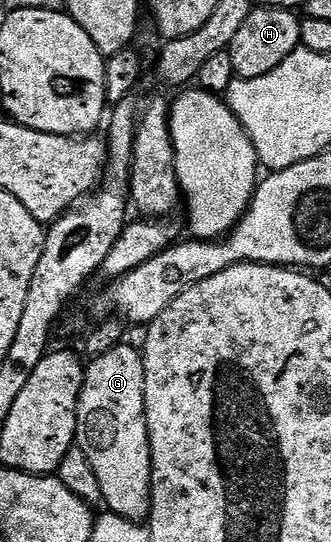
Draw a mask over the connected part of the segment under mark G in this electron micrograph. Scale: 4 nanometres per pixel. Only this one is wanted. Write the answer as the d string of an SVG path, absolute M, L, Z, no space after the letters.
M121 344L87 363L82 392L76 401L75 445L86 452L86 460L98 476L103 505L113 514L143 523L152 507L152 449L144 415L141 351Z

